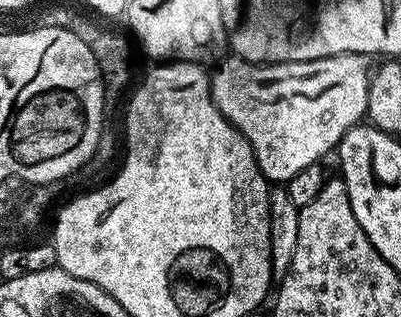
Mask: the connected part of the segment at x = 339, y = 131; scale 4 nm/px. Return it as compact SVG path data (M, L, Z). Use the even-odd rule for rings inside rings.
M363 54L277 63L255 63L237 55L231 58L212 73L210 98L248 139L267 182L288 183L304 167L319 164L321 157L329 149L337 150L342 136L366 117L372 65Z

